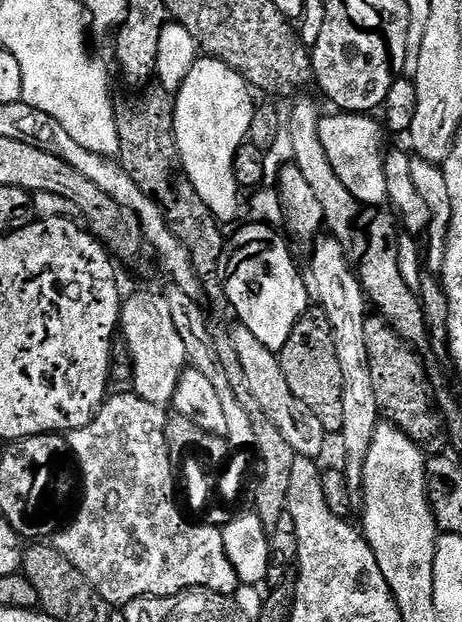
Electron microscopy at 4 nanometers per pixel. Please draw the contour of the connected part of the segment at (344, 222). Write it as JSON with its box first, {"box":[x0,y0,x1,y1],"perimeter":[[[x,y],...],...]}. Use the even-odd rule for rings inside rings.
{"box":[287,95,363,243],"perimeter":[[[301,95],[292,102],[293,110],[287,113],[287,141],[293,148],[292,164],[297,165],[303,171],[303,177],[307,183],[311,183],[311,189],[315,191],[315,197],[325,212],[324,224],[342,243],[349,243],[353,237],[353,228],[357,225],[357,216],[363,212],[363,206],[356,197],[343,185],[341,179],[335,173],[327,152],[323,149],[322,140],[319,137],[319,125],[322,119],[322,110],[317,110],[317,105],[311,98]],[[297,101],[297,102],[296,102]],[[330,227],[330,229],[329,229]]]}

